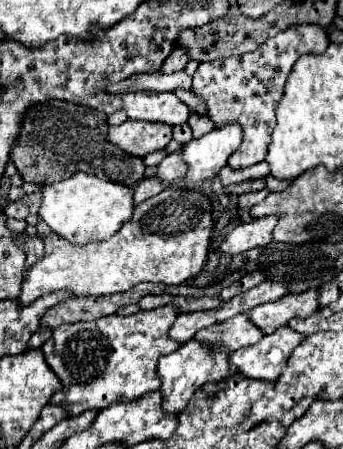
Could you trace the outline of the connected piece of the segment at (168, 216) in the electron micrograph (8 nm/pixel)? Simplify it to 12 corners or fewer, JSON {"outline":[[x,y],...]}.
{"outline":[[165,189],[105,241],[41,219],[21,307],[103,297],[203,269],[213,221],[199,191]]}

